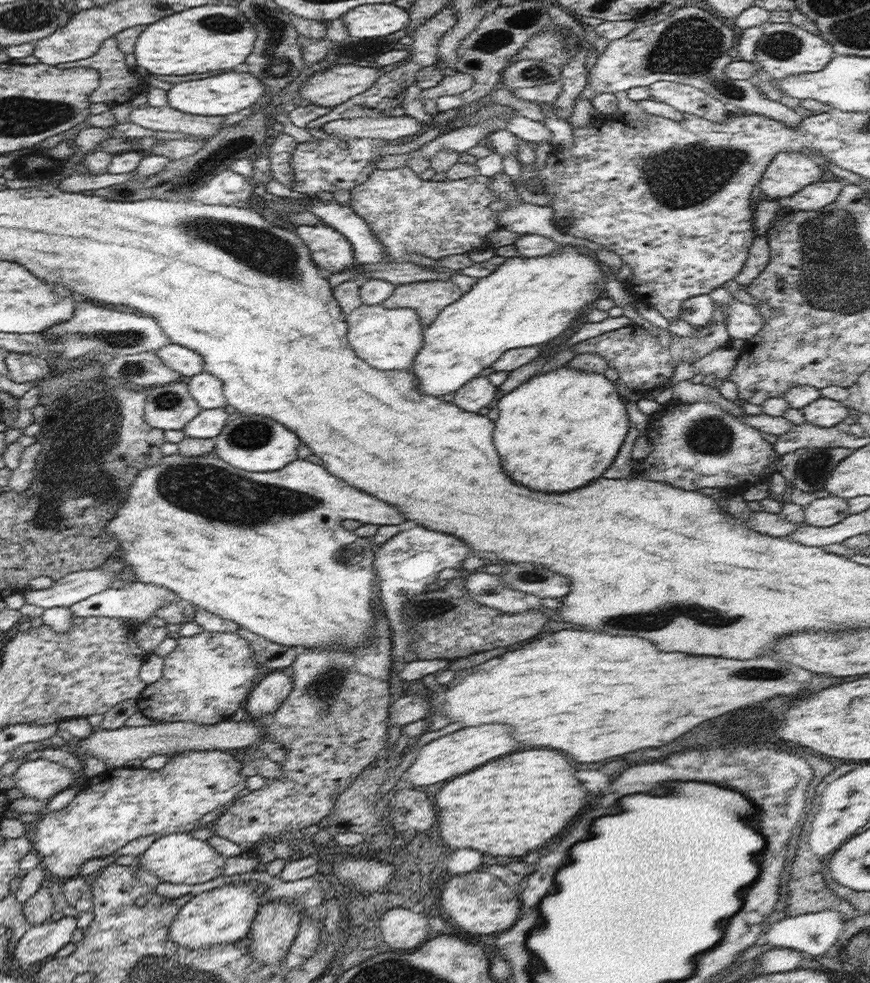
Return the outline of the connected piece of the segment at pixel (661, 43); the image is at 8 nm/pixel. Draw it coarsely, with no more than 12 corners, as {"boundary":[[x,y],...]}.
{"boundary":[[698,6],[612,40],[579,99],[672,81],[795,127],[730,80],[738,31]]}

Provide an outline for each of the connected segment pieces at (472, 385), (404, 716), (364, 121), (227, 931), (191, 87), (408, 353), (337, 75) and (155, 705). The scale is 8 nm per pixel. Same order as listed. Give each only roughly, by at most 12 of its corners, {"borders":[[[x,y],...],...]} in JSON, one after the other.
{"borders":[[[477,376],[455,390],[461,410],[478,413],[495,404],[498,387]],[[428,694],[398,697],[389,722],[406,727],[428,717]],[[409,115],[344,118],[319,134],[346,138],[410,136],[422,127]],[[232,883],[194,896],[168,938],[198,950],[246,937],[262,904]],[[224,72],[174,84],[180,112],[226,116],[264,95],[256,76]],[[362,304],[347,339],[378,370],[410,369],[423,347],[414,309]],[[336,64],[314,73],[301,96],[334,108],[370,88],[383,70]],[[234,632],[180,637],[140,694],[157,722],[216,724],[259,664]]]}

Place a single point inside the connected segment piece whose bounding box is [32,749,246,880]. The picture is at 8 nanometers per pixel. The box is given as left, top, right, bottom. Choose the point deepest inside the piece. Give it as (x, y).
(113, 808)

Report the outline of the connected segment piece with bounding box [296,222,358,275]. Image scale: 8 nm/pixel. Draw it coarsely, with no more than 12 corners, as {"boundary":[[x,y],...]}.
{"boundary":[[326,223],[298,225],[325,273],[355,268],[348,239]]}

